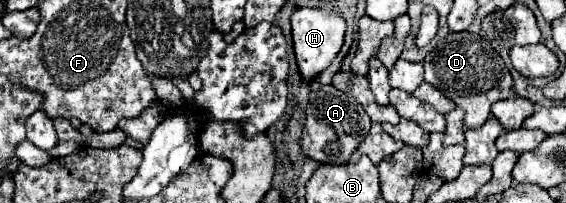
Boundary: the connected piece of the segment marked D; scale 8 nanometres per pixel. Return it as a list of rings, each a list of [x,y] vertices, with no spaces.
[[[450,32],[442,38],[424,60],[424,80],[438,88],[456,106],[464,108],[466,128],[480,128],[488,116],[490,106],[498,100],[506,100],[512,94],[512,76],[500,54],[472,32]]]

